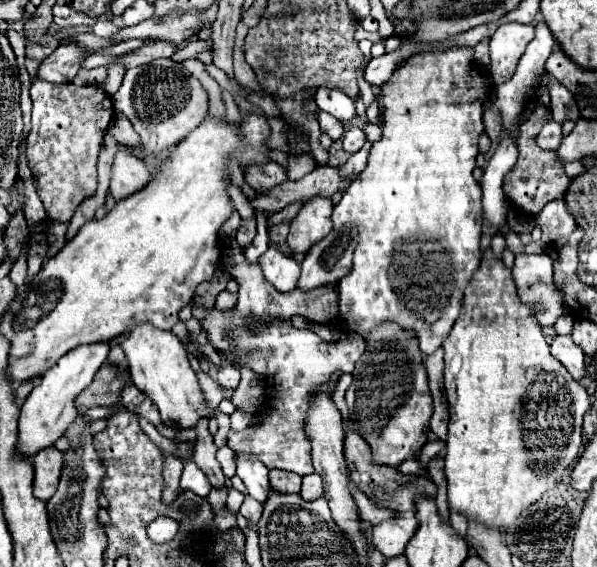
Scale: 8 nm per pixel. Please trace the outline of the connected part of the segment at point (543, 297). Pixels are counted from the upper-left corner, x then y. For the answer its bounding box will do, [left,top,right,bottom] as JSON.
[512,254,568,326]

